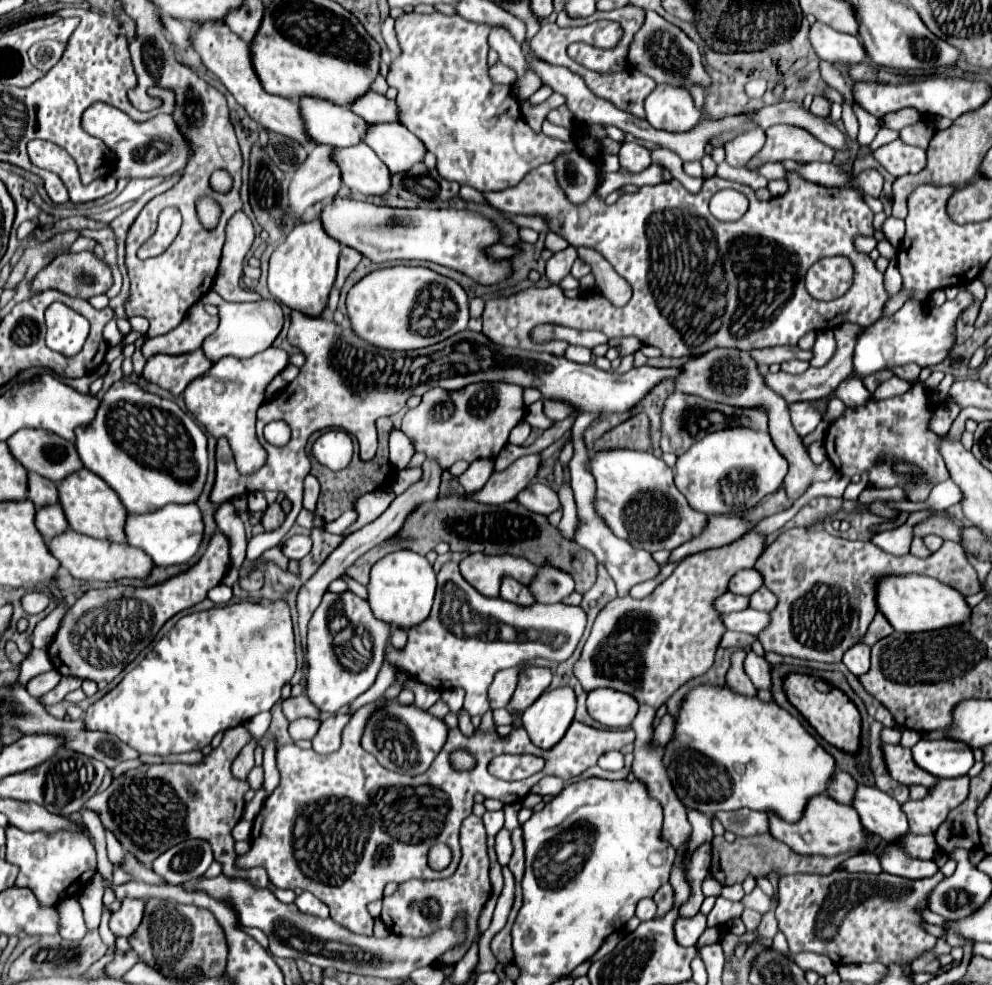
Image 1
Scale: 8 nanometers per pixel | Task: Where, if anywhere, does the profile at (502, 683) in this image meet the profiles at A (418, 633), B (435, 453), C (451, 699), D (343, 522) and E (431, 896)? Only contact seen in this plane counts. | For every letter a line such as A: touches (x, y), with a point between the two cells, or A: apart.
A: touches (492, 681)
B: apart
C: apart
D: apart
E: apart

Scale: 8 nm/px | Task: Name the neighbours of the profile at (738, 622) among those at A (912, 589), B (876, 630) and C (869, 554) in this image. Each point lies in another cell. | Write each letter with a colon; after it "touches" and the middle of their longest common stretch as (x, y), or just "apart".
A: apart
B: apart
C: touches (767, 626)

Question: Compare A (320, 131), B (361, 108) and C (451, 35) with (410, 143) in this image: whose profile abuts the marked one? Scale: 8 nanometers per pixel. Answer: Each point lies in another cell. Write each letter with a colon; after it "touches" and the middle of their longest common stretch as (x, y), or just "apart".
A: touches (366, 133)
B: touches (385, 122)
C: touches (415, 135)

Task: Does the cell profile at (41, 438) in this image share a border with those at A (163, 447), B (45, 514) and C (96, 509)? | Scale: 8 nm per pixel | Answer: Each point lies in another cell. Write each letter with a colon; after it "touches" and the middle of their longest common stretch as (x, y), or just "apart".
A: touches (79, 455)
B: apart
C: touches (70, 475)

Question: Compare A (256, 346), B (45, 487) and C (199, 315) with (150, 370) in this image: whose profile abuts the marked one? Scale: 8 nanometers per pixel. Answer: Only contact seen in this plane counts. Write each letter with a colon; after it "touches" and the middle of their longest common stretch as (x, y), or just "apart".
A: touches (206, 355)
B: apart
C: touches (172, 354)

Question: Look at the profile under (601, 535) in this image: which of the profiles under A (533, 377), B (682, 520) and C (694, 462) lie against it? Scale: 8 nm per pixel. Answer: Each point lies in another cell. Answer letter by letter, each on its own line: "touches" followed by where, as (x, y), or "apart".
A: touches (592, 412)
B: touches (601, 514)
C: apart

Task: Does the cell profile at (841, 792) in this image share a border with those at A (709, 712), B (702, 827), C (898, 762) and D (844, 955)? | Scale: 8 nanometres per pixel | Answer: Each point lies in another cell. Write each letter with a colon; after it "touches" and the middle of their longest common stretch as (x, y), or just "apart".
A: touches (830, 781)
B: apart
C: apart
D: apart

